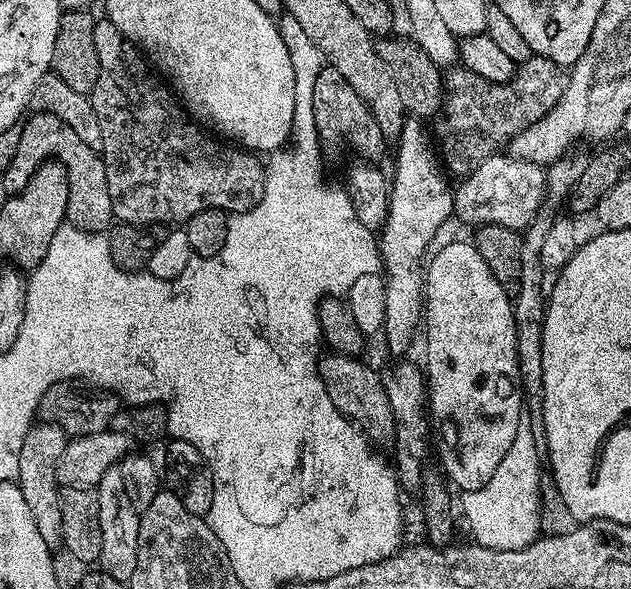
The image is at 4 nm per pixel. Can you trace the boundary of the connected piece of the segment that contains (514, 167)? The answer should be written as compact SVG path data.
M504 153L490 155L471 174L464 176L454 190L454 214L473 227L501 224L504 228L524 230L533 222L545 198L546 168L517 156Z

